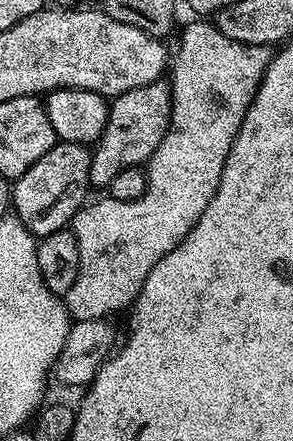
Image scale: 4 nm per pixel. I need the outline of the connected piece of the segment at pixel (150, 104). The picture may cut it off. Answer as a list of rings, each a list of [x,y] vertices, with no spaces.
[[[165,80],[143,84],[143,88],[131,88],[131,92],[123,92],[112,99],[107,124],[92,151],[90,187],[108,188],[123,168],[144,167],[169,130],[172,111],[173,92],[170,83]]]

